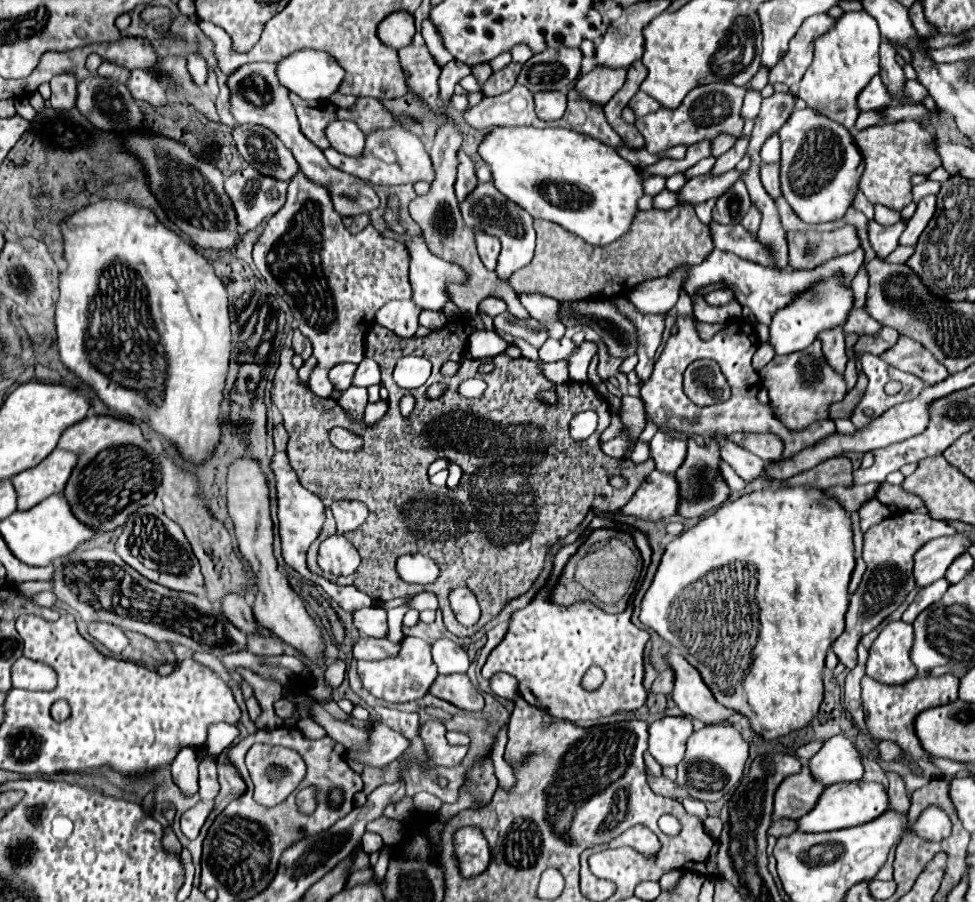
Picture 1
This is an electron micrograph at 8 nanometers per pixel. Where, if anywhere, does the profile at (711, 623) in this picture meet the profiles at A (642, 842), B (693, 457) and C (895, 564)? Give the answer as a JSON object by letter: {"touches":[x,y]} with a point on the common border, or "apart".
{"A":"apart","B":{"touches":[711,511]},"C":{"touches":[843,620]}}

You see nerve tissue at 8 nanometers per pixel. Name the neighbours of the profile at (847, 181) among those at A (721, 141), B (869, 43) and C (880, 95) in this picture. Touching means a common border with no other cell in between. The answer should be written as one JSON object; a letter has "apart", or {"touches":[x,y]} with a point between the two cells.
{"A":"apart","B":{"touches":[829,117]},"C":"apart"}

